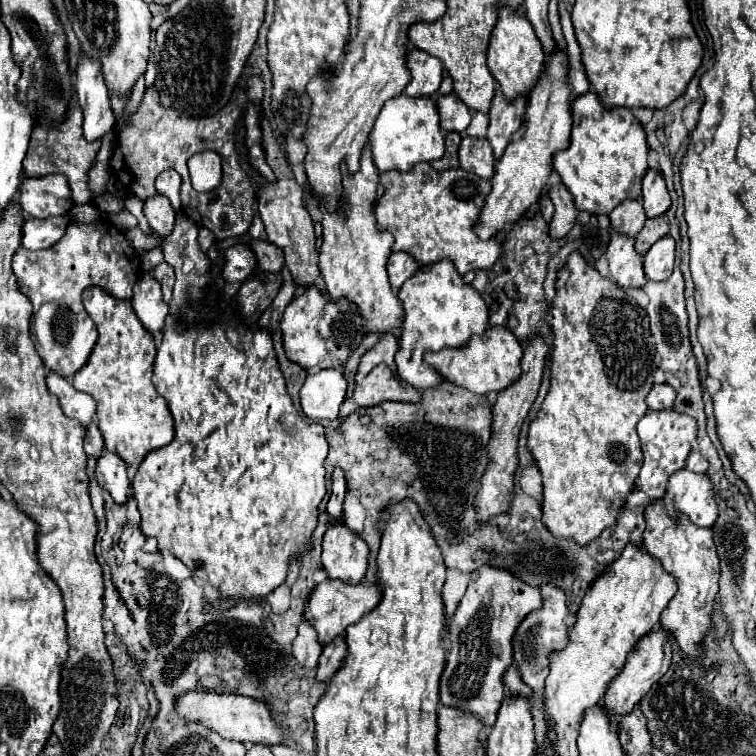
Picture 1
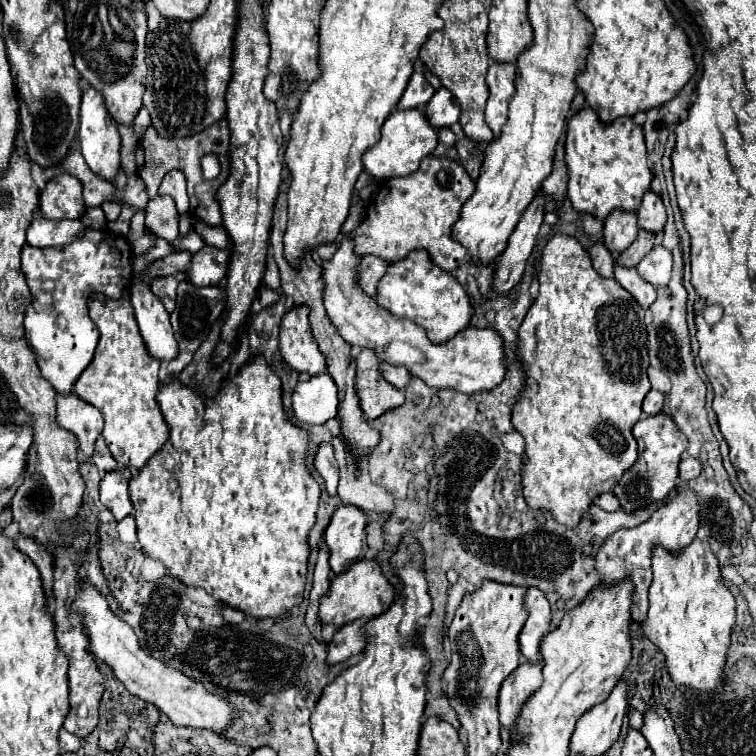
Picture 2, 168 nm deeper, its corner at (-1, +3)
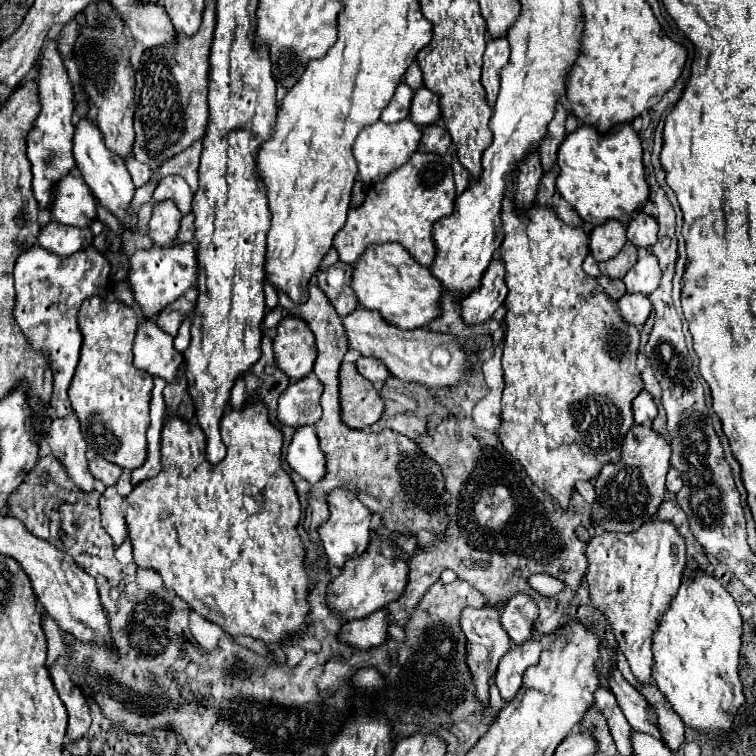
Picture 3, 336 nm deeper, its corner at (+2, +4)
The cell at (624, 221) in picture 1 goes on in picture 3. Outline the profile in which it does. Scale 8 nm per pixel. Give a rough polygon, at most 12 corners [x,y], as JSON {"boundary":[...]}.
{"boundary":[[609,220],[591,232],[597,262],[617,256],[625,226]]}

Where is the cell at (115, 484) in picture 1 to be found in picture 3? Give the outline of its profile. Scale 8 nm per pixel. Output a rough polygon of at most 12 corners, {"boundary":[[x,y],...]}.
{"boundary":[[115,486],[101,494],[103,528],[115,546],[127,536],[123,496]]}

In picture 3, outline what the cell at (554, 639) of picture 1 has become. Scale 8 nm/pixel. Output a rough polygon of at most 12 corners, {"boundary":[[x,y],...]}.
{"boundary":[[517,592],[501,624],[515,644],[533,638],[537,602]]}

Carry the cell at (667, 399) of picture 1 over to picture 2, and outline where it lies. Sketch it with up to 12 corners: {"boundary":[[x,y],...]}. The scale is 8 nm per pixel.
{"boundary":[[650,391],[644,397],[644,415],[658,415],[664,403],[660,391]]}

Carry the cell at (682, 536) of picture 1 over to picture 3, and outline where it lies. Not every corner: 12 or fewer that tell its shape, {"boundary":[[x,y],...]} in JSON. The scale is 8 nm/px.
{"boundary":[[701,568],[653,632],[653,680],[687,726],[745,702],[741,616]]}

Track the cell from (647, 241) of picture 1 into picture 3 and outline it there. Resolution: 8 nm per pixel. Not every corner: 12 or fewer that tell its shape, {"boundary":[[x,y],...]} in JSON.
{"boundary":[[637,246],[623,250],[599,264],[601,274],[623,278],[637,262]]}

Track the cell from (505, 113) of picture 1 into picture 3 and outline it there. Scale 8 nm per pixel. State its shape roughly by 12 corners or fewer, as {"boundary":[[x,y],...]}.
{"boundary":[[489,40],[483,54],[483,88],[493,108],[509,42]]}

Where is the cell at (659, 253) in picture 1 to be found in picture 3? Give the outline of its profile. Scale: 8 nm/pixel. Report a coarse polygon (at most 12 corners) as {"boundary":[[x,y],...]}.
{"boundary":[[639,252],[625,274],[627,292],[651,294],[661,282],[657,256]]}

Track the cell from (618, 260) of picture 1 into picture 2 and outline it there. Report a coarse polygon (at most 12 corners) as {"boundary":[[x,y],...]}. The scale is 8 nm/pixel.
{"boundary":[[614,267],[614,279],[648,309],[656,289],[636,269]]}

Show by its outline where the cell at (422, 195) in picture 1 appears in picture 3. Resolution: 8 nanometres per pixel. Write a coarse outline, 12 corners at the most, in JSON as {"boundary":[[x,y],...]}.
{"boundary":[[417,152],[369,188],[333,240],[355,264],[399,242],[419,264],[453,212],[451,164]]}

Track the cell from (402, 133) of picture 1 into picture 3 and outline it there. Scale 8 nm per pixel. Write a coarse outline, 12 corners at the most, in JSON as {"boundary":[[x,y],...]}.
{"boundary":[[411,120],[367,126],[353,144],[371,186],[409,162],[421,142]]}

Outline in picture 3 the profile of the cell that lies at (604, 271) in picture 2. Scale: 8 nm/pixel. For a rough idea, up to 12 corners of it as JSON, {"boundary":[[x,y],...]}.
{"boundary":[[599,276],[597,282],[605,292],[619,300],[625,294],[623,280],[611,280],[609,276]]}

